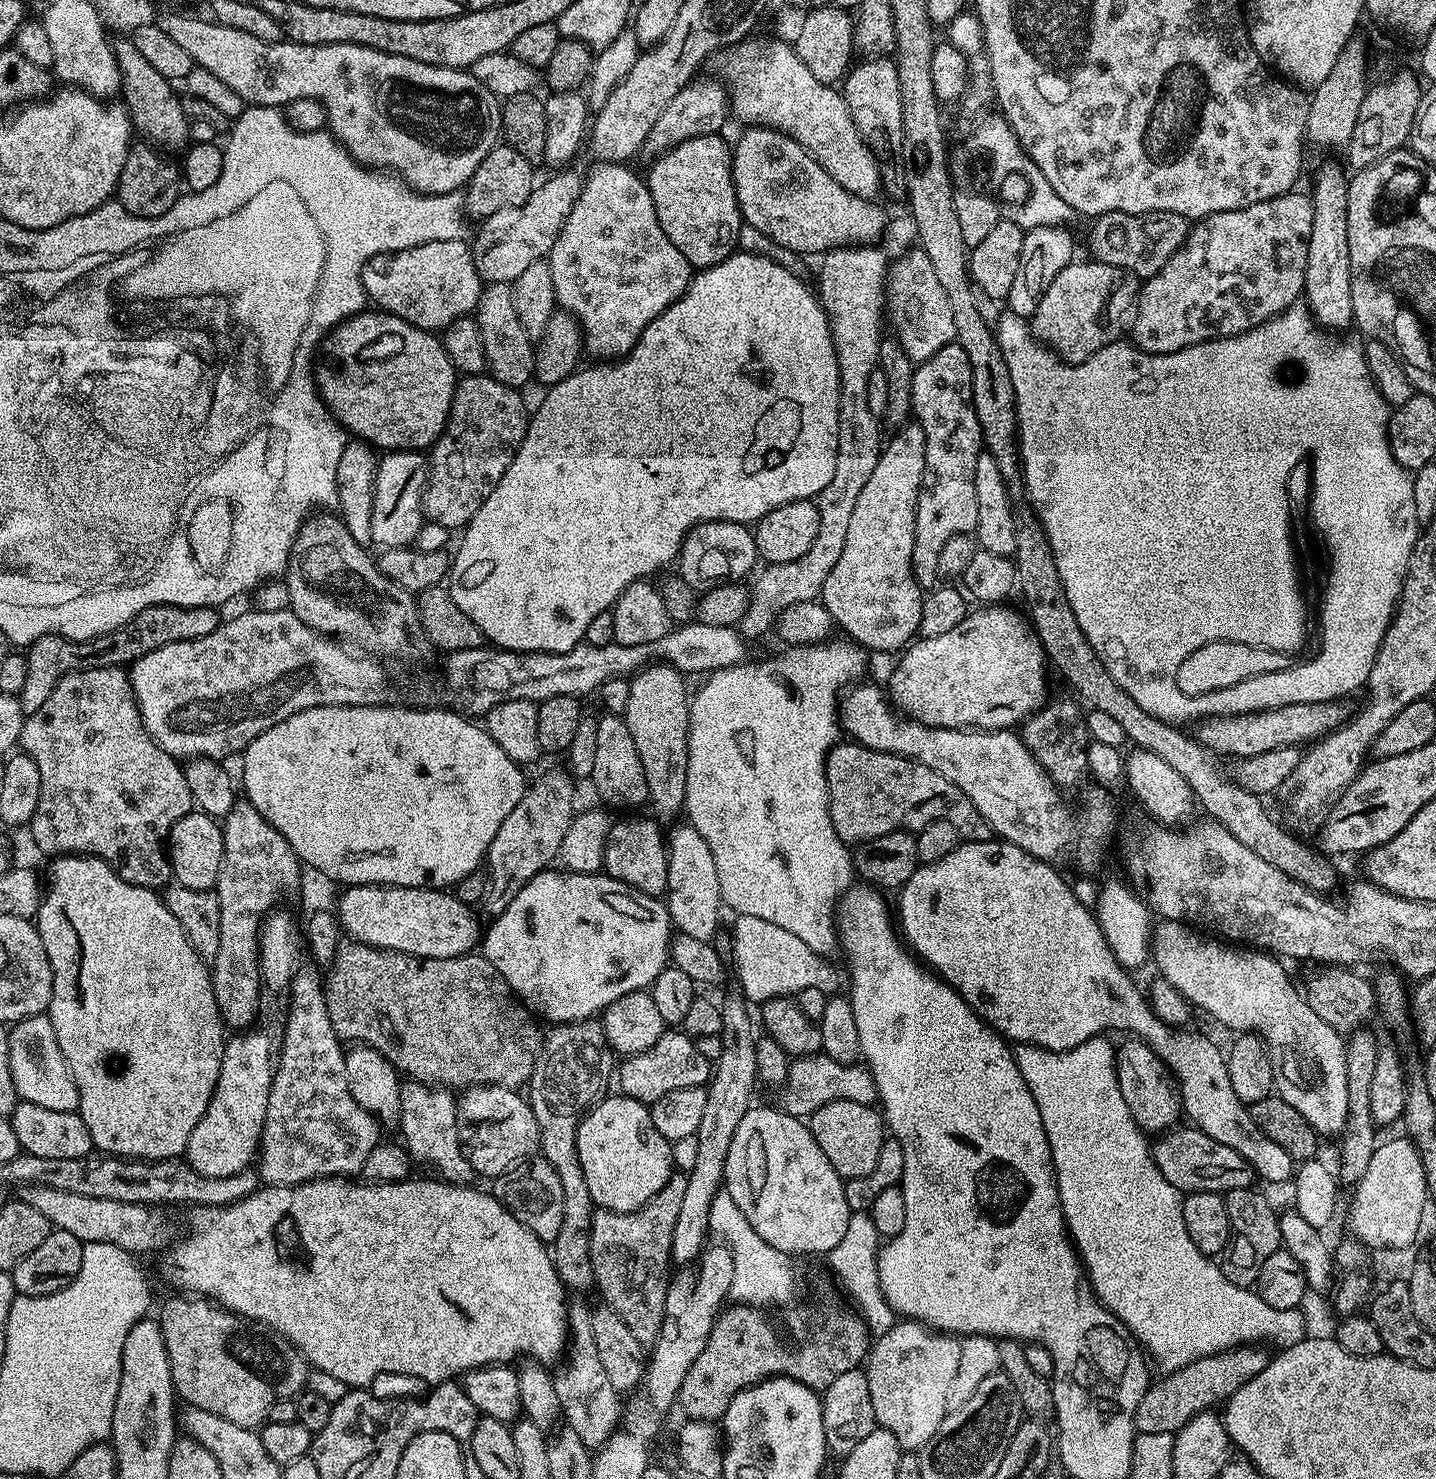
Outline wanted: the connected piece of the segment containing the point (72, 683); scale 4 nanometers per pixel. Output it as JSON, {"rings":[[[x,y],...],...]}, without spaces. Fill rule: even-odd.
{"rings":[[[123,667],[87,668],[62,677],[58,686],[54,686],[50,698],[46,698],[46,702],[42,702],[42,706],[38,706],[38,710],[27,713],[22,726],[19,747],[22,749],[23,755],[34,758],[34,762],[38,766],[38,774],[42,777],[42,794],[38,794],[38,810],[34,810],[30,831],[32,831],[33,842],[48,855],[48,858],[69,854],[96,856],[112,865],[123,880],[130,880],[141,884],[143,888],[153,890],[163,889],[172,880],[172,869],[165,852],[166,841],[174,822],[178,822],[178,818],[193,811],[190,786],[186,786],[181,761],[175,756],[166,754],[166,750],[162,750],[162,746],[158,746],[154,742],[154,738],[144,729],[144,723],[140,717],[140,707],[136,704],[136,696],[132,692],[129,673]]]}

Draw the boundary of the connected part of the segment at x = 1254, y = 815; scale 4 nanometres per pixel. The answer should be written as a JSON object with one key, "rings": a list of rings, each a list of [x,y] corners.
{"rings":[[[1023,506],[1015,509],[1016,516],[1016,550],[1014,559],[1016,562],[1016,583],[1019,595],[1024,595],[1028,603],[1027,619],[1030,621],[1031,629],[1040,639],[1040,645],[1044,647],[1044,655],[1051,667],[1060,671],[1060,676],[1077,692],[1085,705],[1091,710],[1102,710],[1110,714],[1122,726],[1125,737],[1135,747],[1150,750],[1152,754],[1158,754],[1174,766],[1182,778],[1190,786],[1195,803],[1204,807],[1205,817],[1217,820],[1242,846],[1254,850],[1258,858],[1270,862],[1282,874],[1286,874],[1290,880],[1296,880],[1303,888],[1311,892],[1321,894],[1331,893],[1331,888],[1336,884],[1336,868],[1331,864],[1327,855],[1321,854],[1299,844],[1292,836],[1287,836],[1282,829],[1276,825],[1271,814],[1264,809],[1265,801],[1259,796],[1242,790],[1242,786],[1226,778],[1226,772],[1220,769],[1221,761],[1213,753],[1209,752],[1199,740],[1188,736],[1184,730],[1179,730],[1173,725],[1166,724],[1146,714],[1142,706],[1130,698],[1110,678],[1110,674],[1102,666],[1102,662],[1096,657],[1094,646],[1086,642],[1086,634],[1078,626],[1078,620],[1074,618],[1074,612],[1070,610],[1070,604],[1064,593],[1062,580],[1058,574],[1058,568],[1054,566],[1054,556],[1048,545],[1048,539],[1044,533],[1044,527],[1036,519],[1031,507]]]}

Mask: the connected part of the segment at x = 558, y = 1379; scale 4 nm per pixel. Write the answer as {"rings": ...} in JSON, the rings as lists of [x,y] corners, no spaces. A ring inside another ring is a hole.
{"rings":[[[572,1304],[568,1309],[570,1335],[566,1341],[566,1355],[560,1369],[555,1369],[552,1381],[558,1390],[560,1411],[566,1426],[582,1438],[589,1450],[598,1450],[620,1427],[622,1419],[622,1396],[614,1390],[614,1385],[606,1374],[598,1358],[598,1346],[594,1343],[591,1307]],[[564,1364],[564,1365],[563,1365]]]}

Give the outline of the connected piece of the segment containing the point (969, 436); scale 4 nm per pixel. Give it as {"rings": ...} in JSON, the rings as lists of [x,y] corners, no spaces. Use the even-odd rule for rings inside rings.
{"rings":[[[950,343],[942,346],[934,358],[915,365],[913,374],[912,413],[922,426],[922,434],[926,434],[926,466],[922,486],[918,494],[918,506],[914,514],[914,550],[912,551],[912,573],[921,589],[931,590],[937,587],[938,557],[942,546],[955,536],[967,536],[975,533],[978,522],[978,497],[974,490],[974,466],[978,466],[978,458],[982,455],[982,441],[978,414],[974,414],[972,401],[972,371],[970,358],[966,358],[966,350],[961,344]]]}

